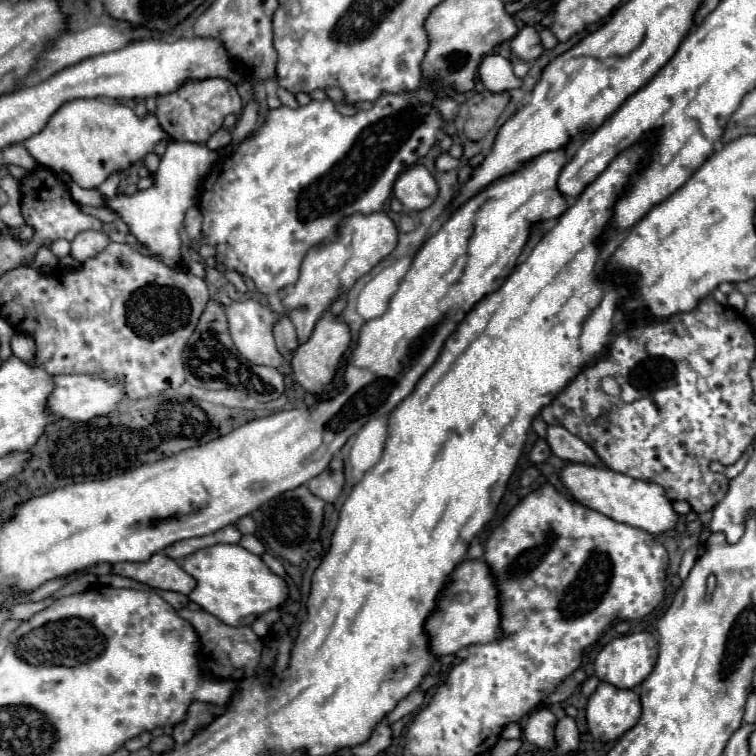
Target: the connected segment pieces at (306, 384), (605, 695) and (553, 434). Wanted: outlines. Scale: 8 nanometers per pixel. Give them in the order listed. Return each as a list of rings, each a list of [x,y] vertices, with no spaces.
[[[327,313],[315,327],[311,339],[303,345],[299,345],[293,361],[291,361],[291,367],[293,367],[293,375],[297,379],[297,383],[311,395],[321,395],[321,393],[327,393],[333,379],[335,379],[335,373],[339,371],[339,365],[343,361],[343,355],[345,351],[349,349],[351,345],[351,333],[349,333],[349,327],[347,323],[335,319],[331,313]]]
[[[599,683],[587,701],[589,705],[589,733],[603,743],[619,739],[641,717],[639,695],[631,689],[617,689],[609,683]]]
[[[549,425],[545,439],[547,439],[551,451],[559,459],[565,459],[571,463],[587,463],[587,465],[599,465],[601,463],[589,445],[585,445],[579,437],[575,437],[567,429],[563,429],[561,425]]]

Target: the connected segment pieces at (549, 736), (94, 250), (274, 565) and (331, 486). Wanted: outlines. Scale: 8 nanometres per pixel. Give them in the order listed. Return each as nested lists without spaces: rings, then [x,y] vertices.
[[[545,707],[537,709],[529,715],[523,727],[523,735],[529,743],[533,743],[543,751],[555,749],[555,723],[557,723],[557,717],[549,709]]]
[[[83,231],[71,243],[71,257],[79,263],[95,257],[109,245],[109,235],[105,231]]]
[[[263,553],[261,559],[263,559],[263,563],[265,563],[273,573],[277,573],[277,575],[285,575],[285,569],[283,569],[283,565],[281,565],[281,561],[279,561],[277,557],[273,557],[271,553]]]
[[[333,457],[329,467],[307,483],[311,493],[321,497],[325,503],[335,503],[343,491],[343,485],[345,485],[345,467],[341,457]]]

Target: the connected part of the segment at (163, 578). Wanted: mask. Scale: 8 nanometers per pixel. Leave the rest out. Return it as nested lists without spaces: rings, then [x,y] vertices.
[[[155,553],[145,563],[115,563],[113,573],[121,577],[131,577],[149,587],[177,591],[183,595],[189,595],[197,585],[197,581],[189,573],[185,573],[173,559],[165,557],[163,553]]]

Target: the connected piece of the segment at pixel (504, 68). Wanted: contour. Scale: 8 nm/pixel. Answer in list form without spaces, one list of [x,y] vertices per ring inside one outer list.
[[[487,55],[483,57],[477,75],[483,87],[491,93],[503,93],[521,87],[521,79],[513,75],[513,65],[509,59],[501,55]]]

